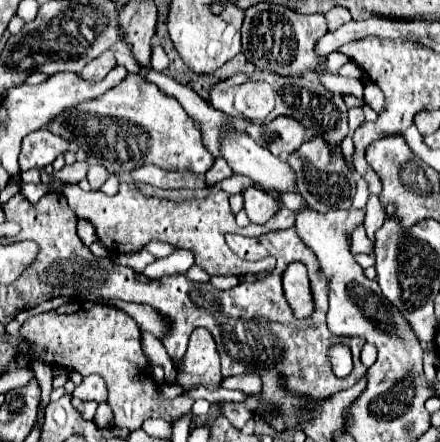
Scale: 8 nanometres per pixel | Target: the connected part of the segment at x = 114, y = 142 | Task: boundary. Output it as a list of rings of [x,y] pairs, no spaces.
[[[129,73],[127,79],[101,97],[63,111],[63,115],[51,119],[47,127],[51,133],[67,139],[69,143],[79,143],[87,155],[99,159],[111,171],[129,173],[151,163],[163,169],[207,173],[215,161],[201,143],[201,131],[193,125],[193,119],[183,111],[179,101],[165,95],[157,85],[137,73]]]

